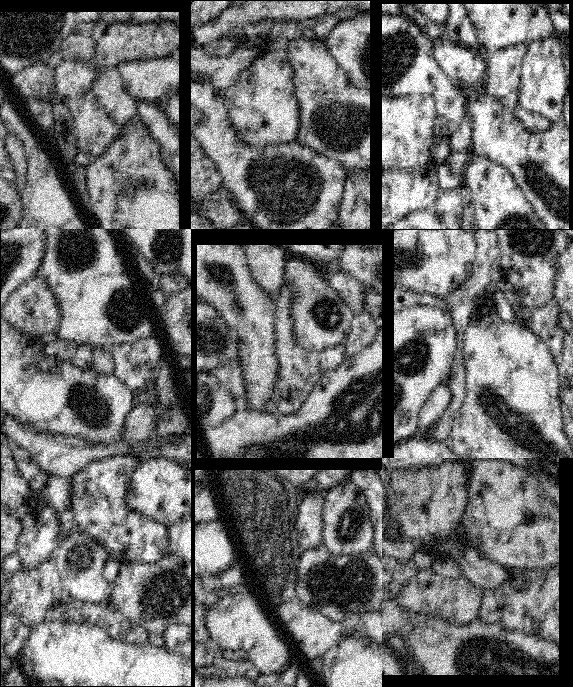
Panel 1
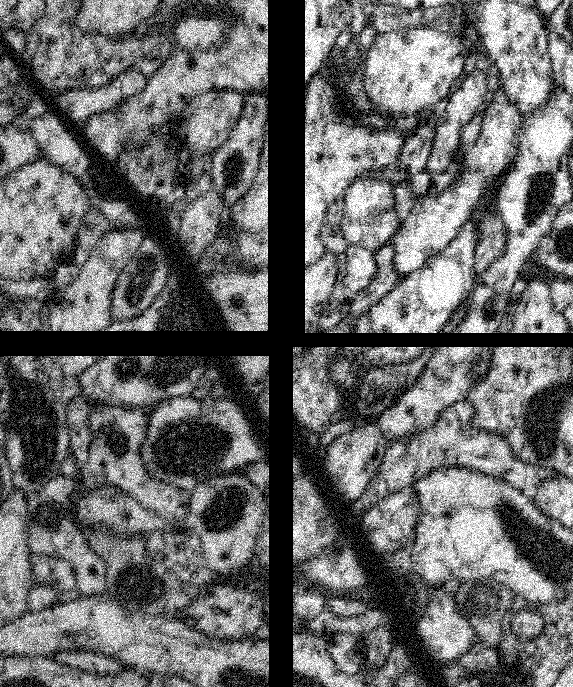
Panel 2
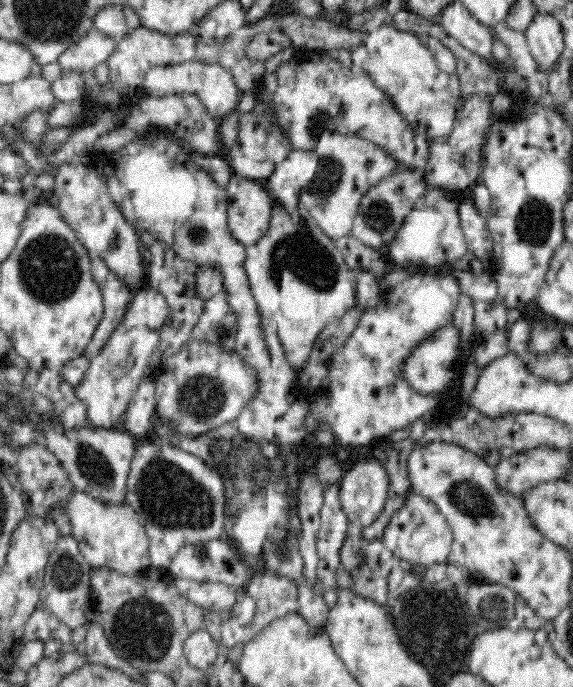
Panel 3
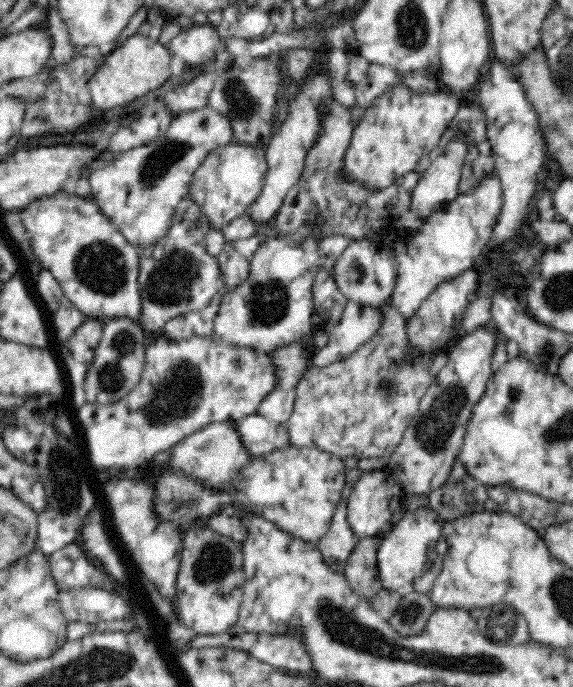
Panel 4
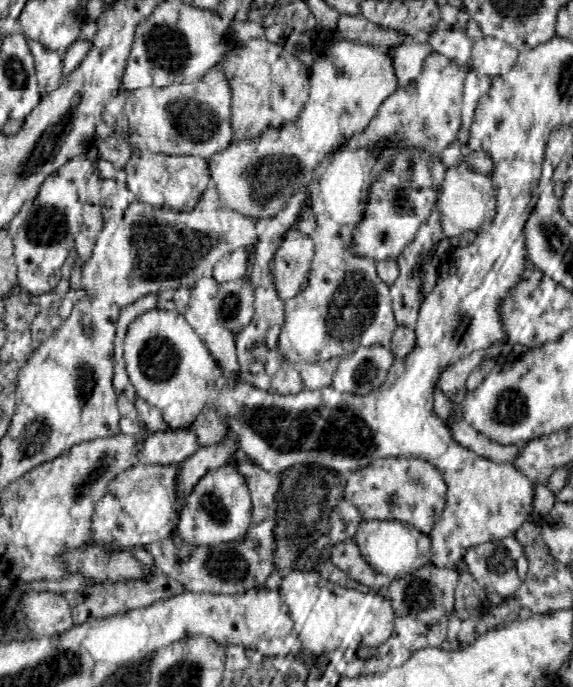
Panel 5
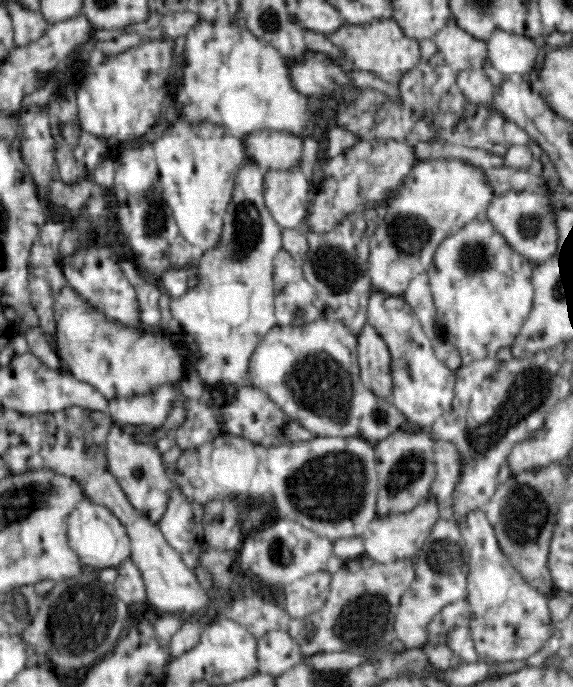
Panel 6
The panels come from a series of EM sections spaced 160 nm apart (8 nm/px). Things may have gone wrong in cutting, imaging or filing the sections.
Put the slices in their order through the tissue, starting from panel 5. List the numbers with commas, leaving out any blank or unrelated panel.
5, 1, 3, 6, 2, 4

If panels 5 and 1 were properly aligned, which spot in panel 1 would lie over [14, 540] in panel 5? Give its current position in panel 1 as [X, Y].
[536, 532]

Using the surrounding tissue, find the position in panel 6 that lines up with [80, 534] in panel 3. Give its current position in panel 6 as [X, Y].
[430, 522]

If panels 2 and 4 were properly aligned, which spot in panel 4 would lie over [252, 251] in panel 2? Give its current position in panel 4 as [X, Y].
[287, 299]

